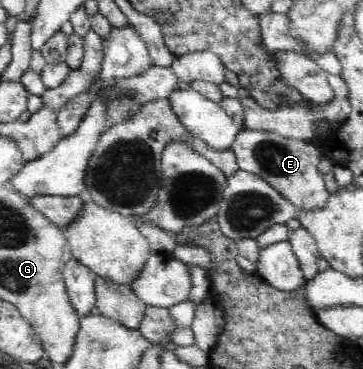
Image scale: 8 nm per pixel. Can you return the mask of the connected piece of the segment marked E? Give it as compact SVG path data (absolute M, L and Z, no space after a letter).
M244 129L238 133L231 149L238 157L240 170L255 174L272 185L294 208L298 210L324 210L328 204L330 192L323 182L318 164L324 156L310 140L284 138L278 134Z

